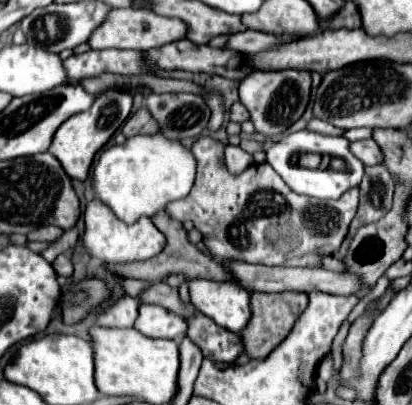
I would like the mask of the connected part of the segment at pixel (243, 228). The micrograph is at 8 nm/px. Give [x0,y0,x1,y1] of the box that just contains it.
[167,138,359,268]

